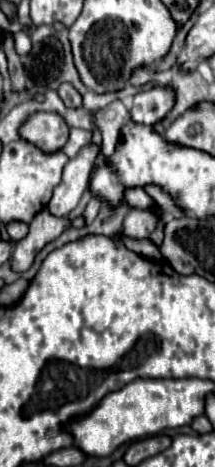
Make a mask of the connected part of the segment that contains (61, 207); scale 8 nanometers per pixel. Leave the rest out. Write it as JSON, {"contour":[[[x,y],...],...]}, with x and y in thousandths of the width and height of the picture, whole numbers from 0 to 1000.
{"contour":[[[414,310],[386,319],[349,340],[321,340],[321,349],[293,362],[293,383],[256,400],[237,430],[219,435],[219,452],[247,465],[312,465],[321,452],[340,452],[405,405],[414,370],[433,358],[433,340],[451,336],[451,315]]]}

